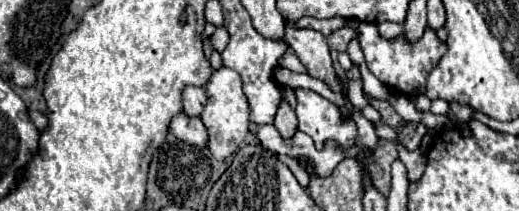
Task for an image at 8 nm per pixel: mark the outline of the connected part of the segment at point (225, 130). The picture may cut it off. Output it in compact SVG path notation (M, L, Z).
M229 67L217 69L205 89L209 95L209 103L207 103L205 111L201 113L201 119L209 131L207 147L215 159L223 161L239 149L239 145L243 143L243 139L249 133L249 105L247 105L245 93L243 93L243 83L241 83L239 73Z

